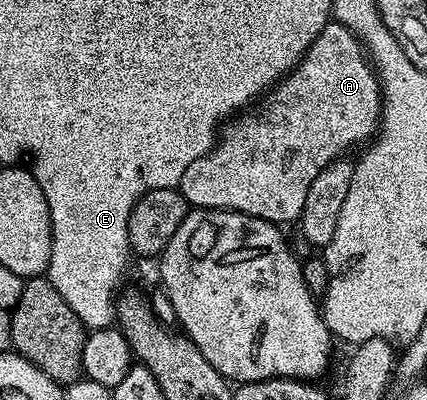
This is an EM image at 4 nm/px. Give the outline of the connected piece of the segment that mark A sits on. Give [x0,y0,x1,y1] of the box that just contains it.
[188,20,382,224]

